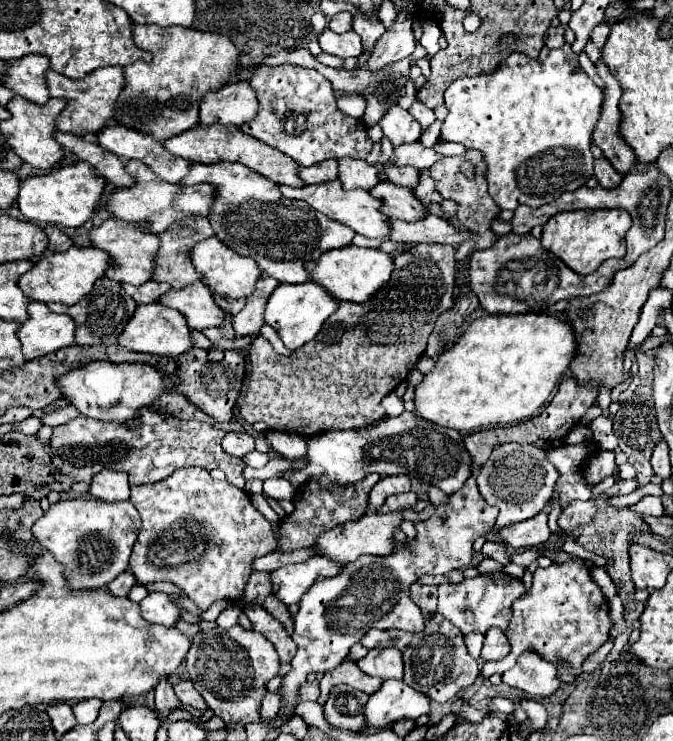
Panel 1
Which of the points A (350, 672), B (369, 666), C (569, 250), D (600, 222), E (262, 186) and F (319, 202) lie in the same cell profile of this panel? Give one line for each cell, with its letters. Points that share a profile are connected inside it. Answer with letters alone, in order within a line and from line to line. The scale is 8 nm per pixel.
A
B
C D
E
F

